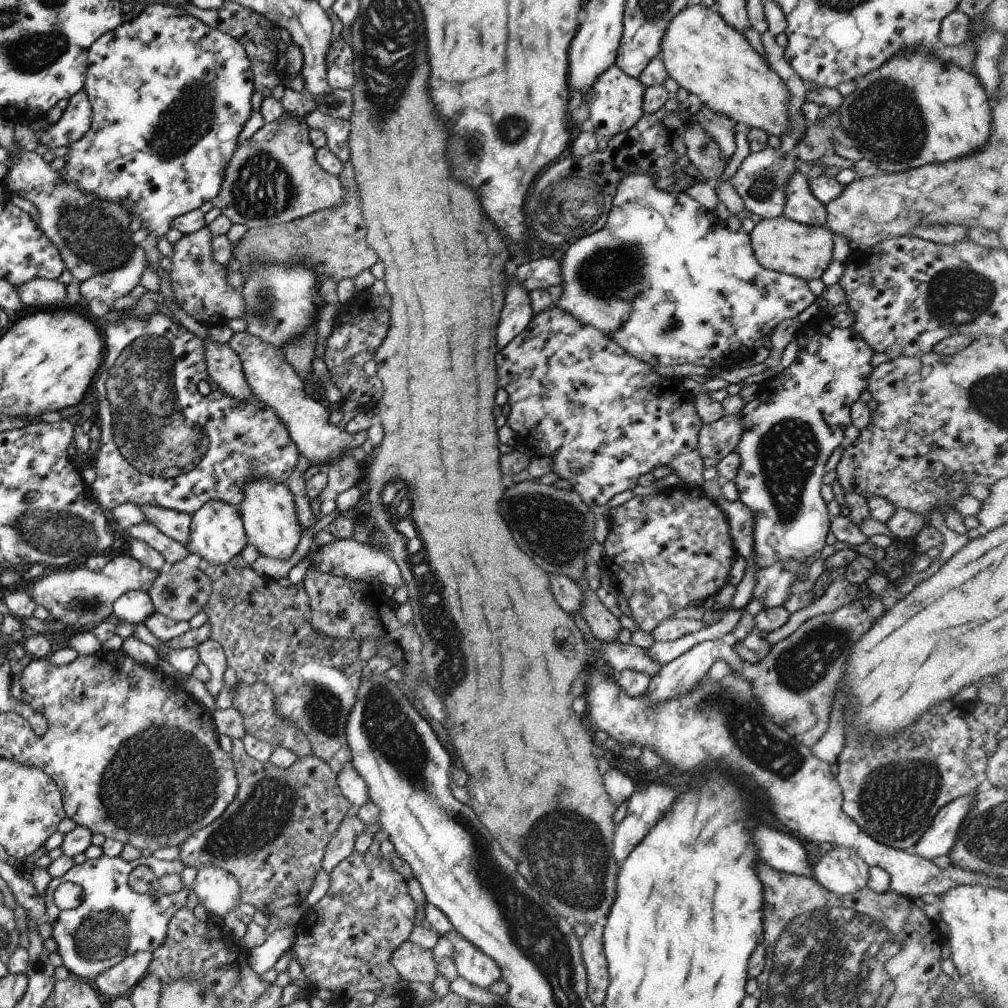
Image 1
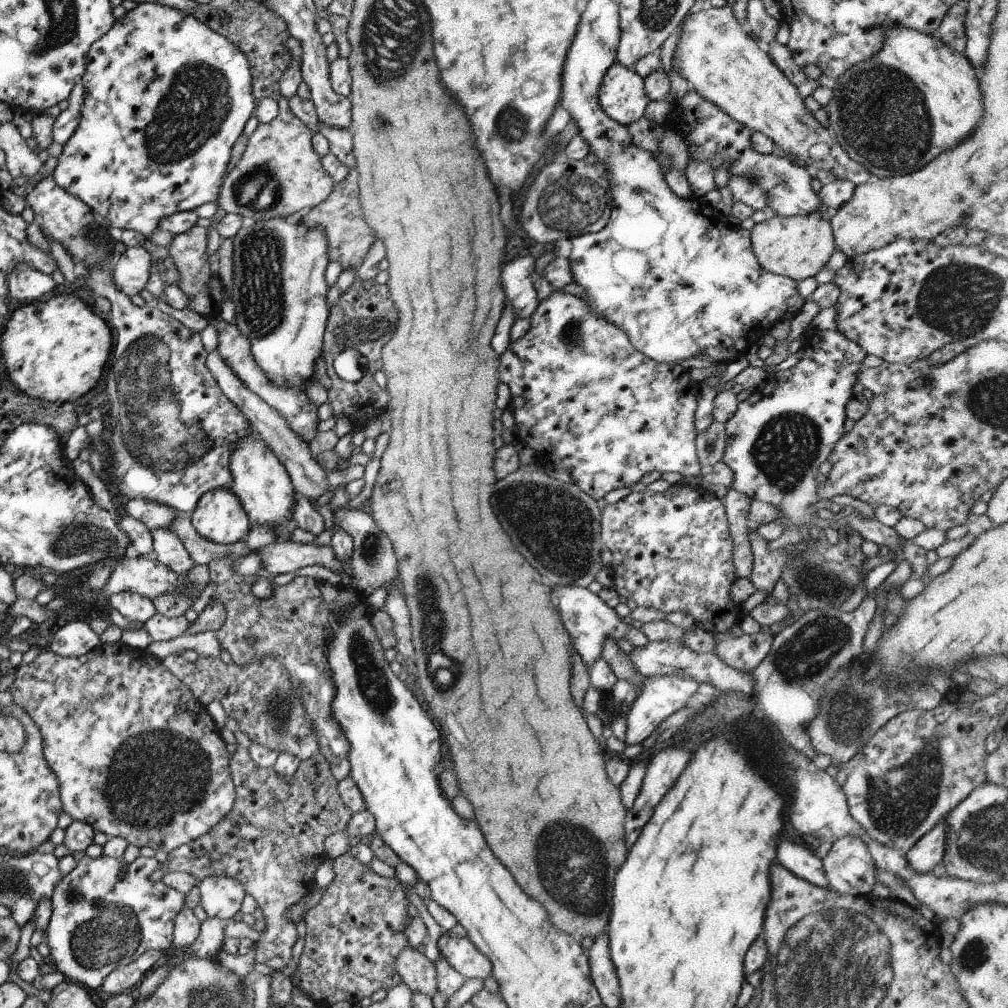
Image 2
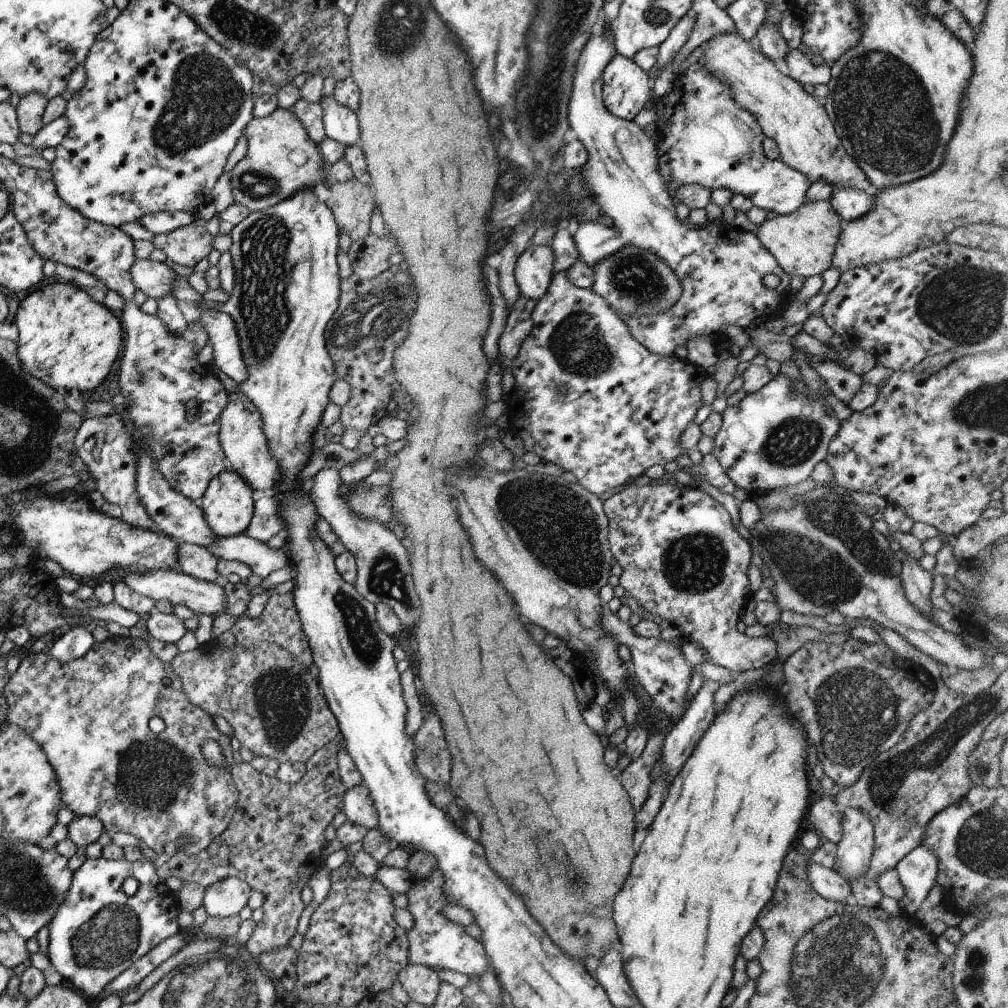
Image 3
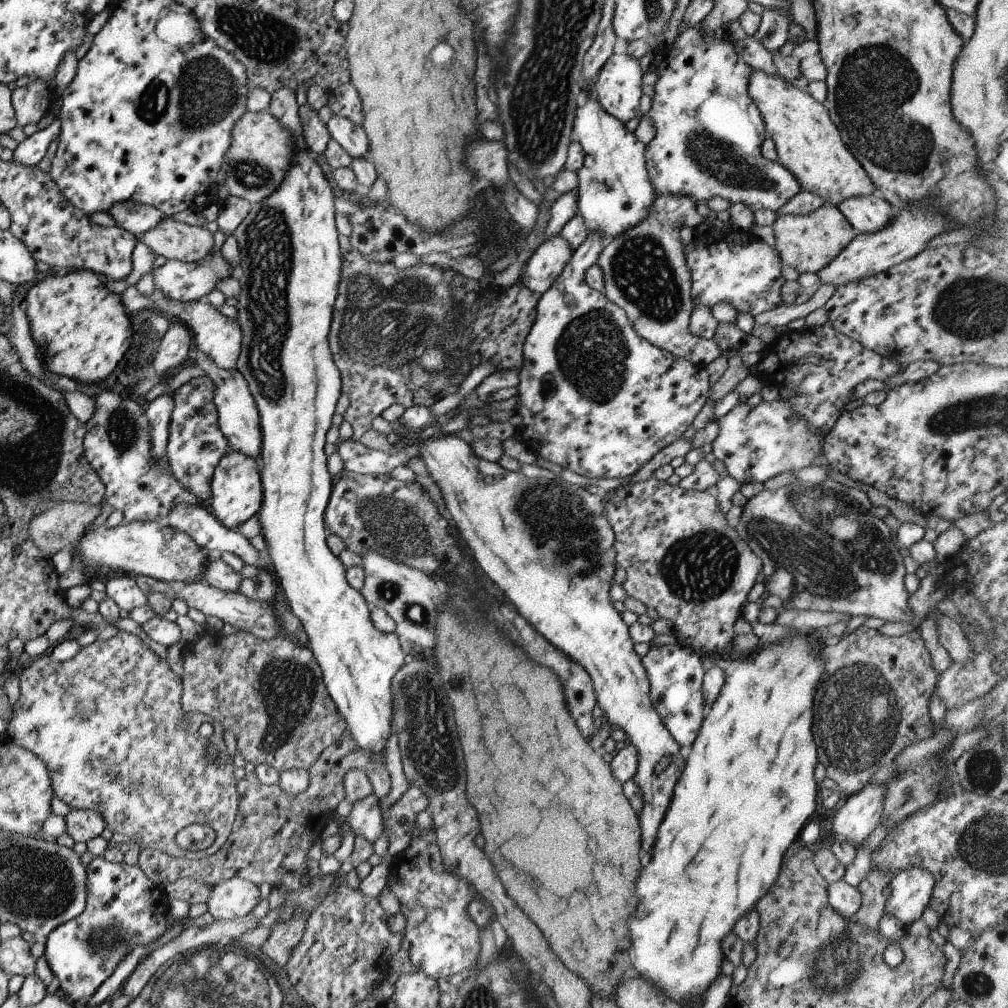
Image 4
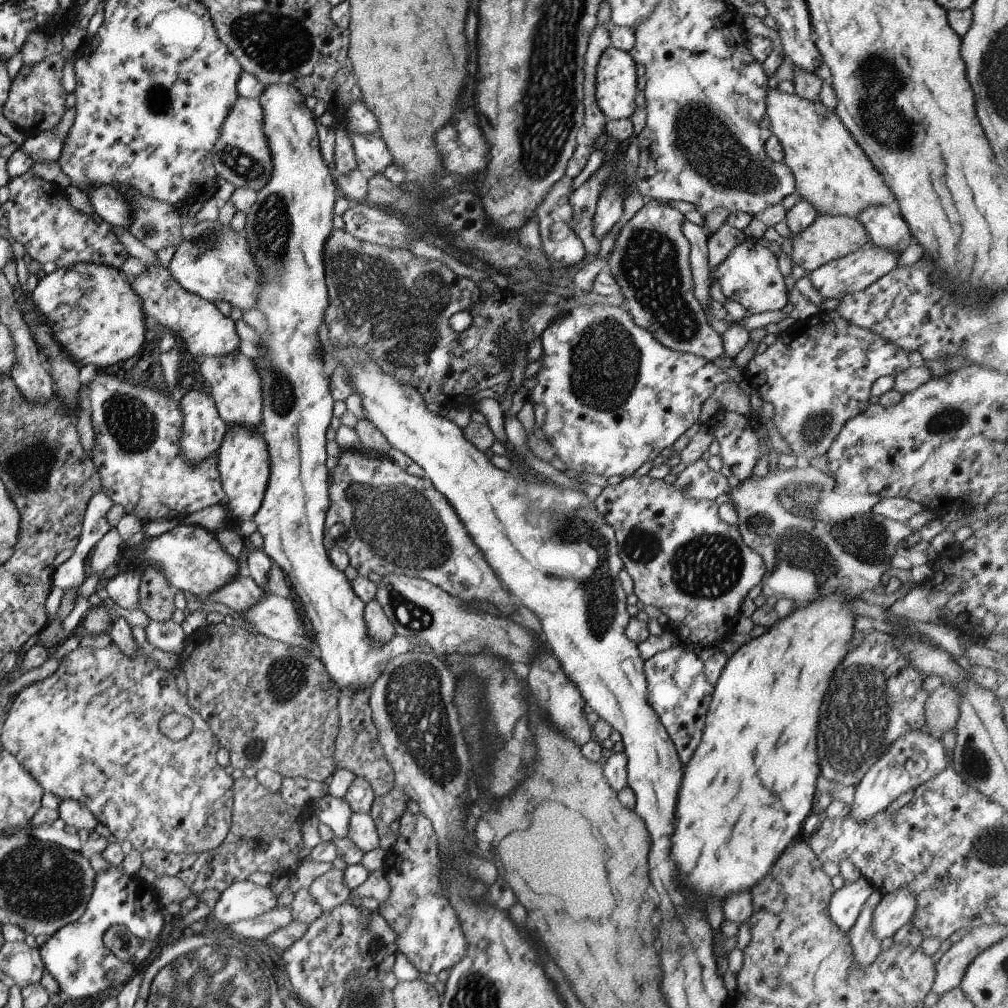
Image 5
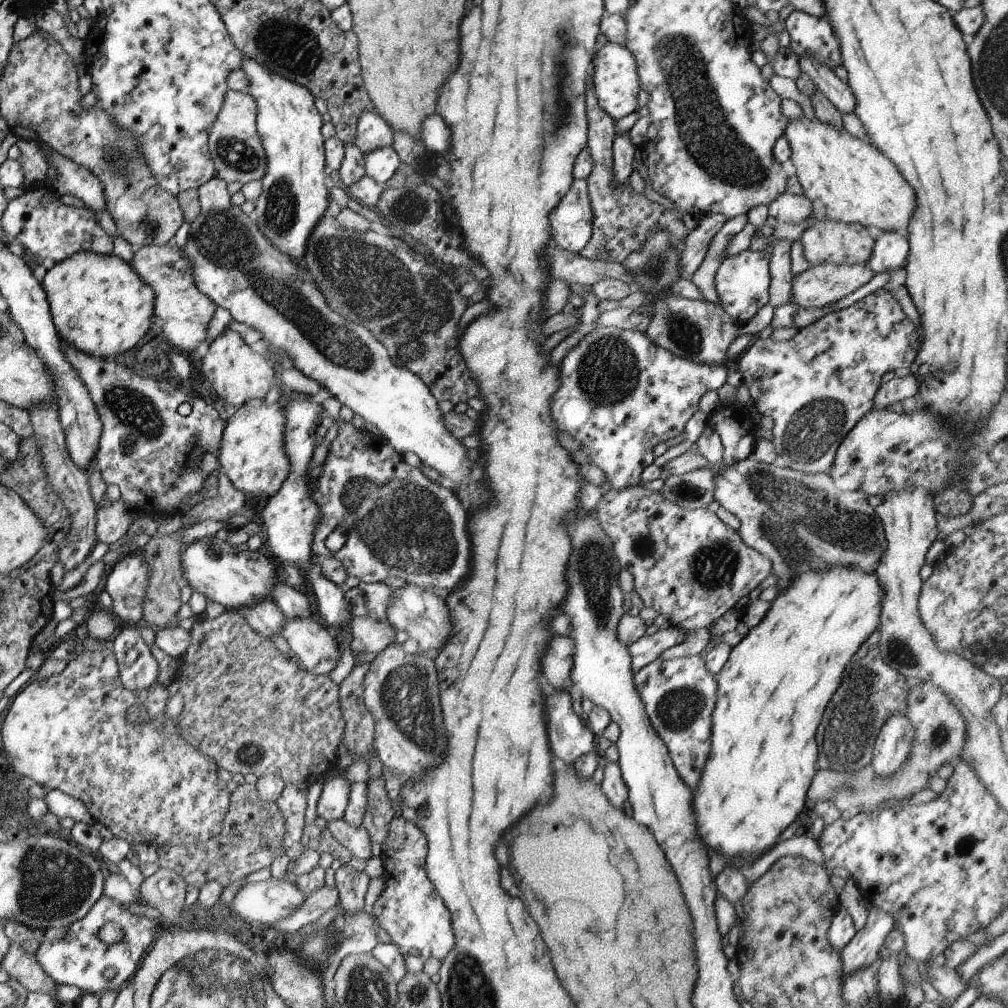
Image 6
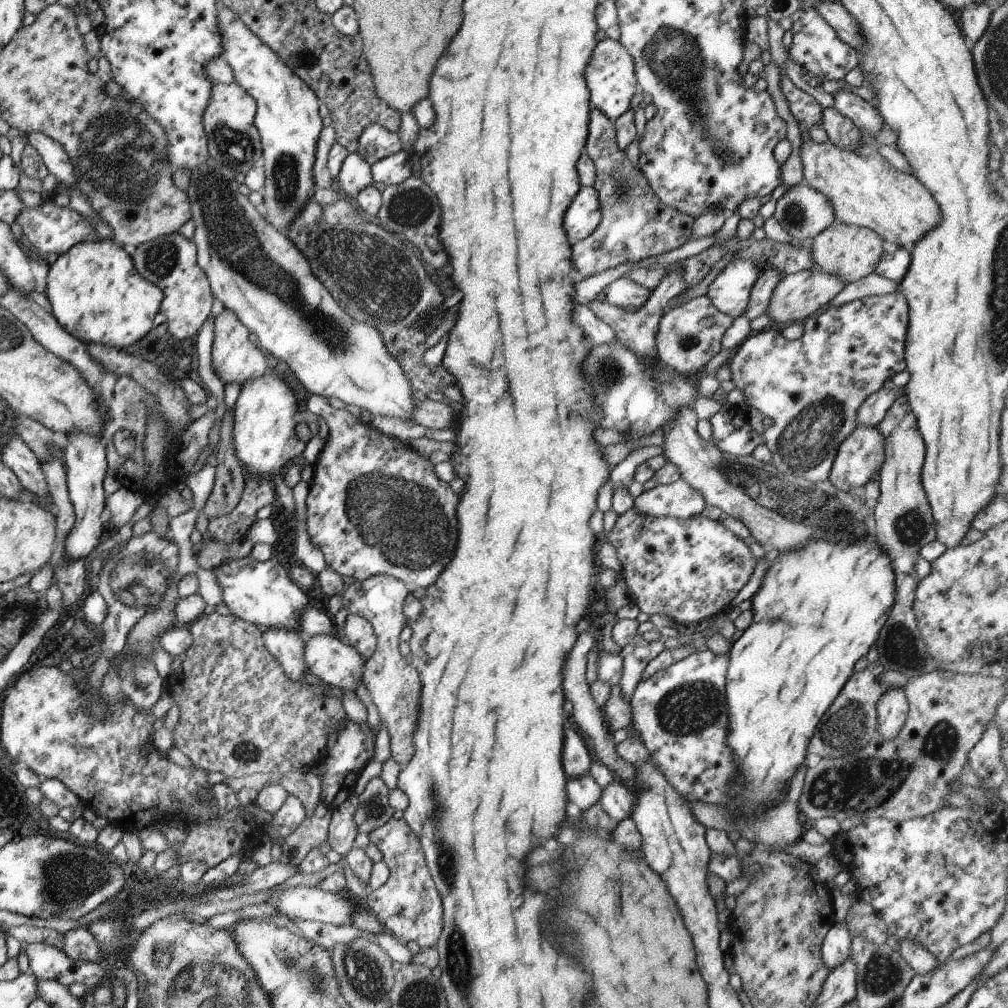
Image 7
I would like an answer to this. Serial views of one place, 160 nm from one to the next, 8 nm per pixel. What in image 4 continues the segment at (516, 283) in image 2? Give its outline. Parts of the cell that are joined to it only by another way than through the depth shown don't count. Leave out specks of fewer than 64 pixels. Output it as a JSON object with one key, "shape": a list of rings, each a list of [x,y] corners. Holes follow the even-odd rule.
{"shape":[[[560,232],[544,239],[526,260],[519,282],[537,294],[544,293],[561,274],[572,255],[570,244]]]}

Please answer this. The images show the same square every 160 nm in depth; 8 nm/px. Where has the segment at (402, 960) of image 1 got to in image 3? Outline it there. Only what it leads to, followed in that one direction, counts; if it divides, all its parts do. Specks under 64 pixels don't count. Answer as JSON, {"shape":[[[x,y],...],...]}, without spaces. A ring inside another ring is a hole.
{"shape":[[[407,963],[397,974],[396,979],[401,983],[409,1001],[421,1005],[432,1006],[435,1002],[438,986],[440,985],[437,972],[423,965]]]}

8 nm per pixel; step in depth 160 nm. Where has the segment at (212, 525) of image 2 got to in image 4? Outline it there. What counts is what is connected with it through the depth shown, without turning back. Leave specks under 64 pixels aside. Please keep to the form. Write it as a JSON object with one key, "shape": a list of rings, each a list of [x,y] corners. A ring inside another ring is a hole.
{"shape":[[[227,448],[215,465],[210,480],[210,498],[206,507],[211,514],[228,529],[237,530],[238,526],[259,510],[262,497],[258,459],[248,457],[241,451]]]}

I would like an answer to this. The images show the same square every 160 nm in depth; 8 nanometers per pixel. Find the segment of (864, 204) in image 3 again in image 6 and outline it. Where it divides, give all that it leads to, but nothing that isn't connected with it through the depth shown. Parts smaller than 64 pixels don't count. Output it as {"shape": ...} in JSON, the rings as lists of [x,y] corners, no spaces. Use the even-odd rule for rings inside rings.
{"shape":[[[883,231],[873,238],[871,256],[867,260],[873,275],[904,267],[908,254],[908,242],[904,234],[897,231]]]}

